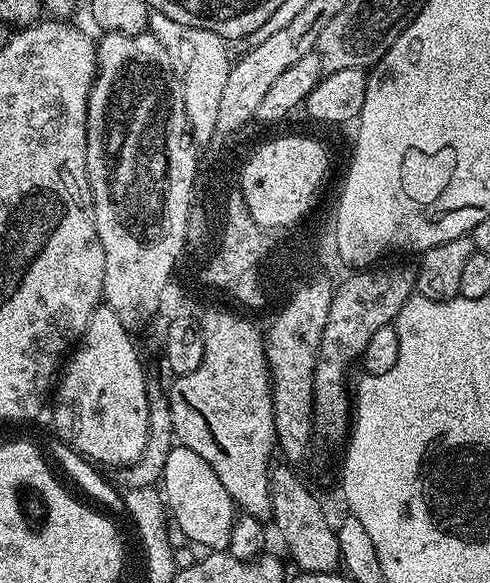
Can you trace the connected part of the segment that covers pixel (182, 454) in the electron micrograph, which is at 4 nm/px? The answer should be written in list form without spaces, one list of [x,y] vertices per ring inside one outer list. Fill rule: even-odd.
[[[182,445],[172,447],[169,458],[165,460],[161,492],[174,526],[179,526],[187,538],[184,540],[195,545],[200,543],[207,547],[203,549],[211,551],[222,551],[226,548],[231,527],[237,518],[237,508],[225,485],[217,481],[217,473],[213,473],[213,469],[209,469],[209,465],[205,465],[205,461],[201,461],[201,457],[193,453],[193,449]]]

